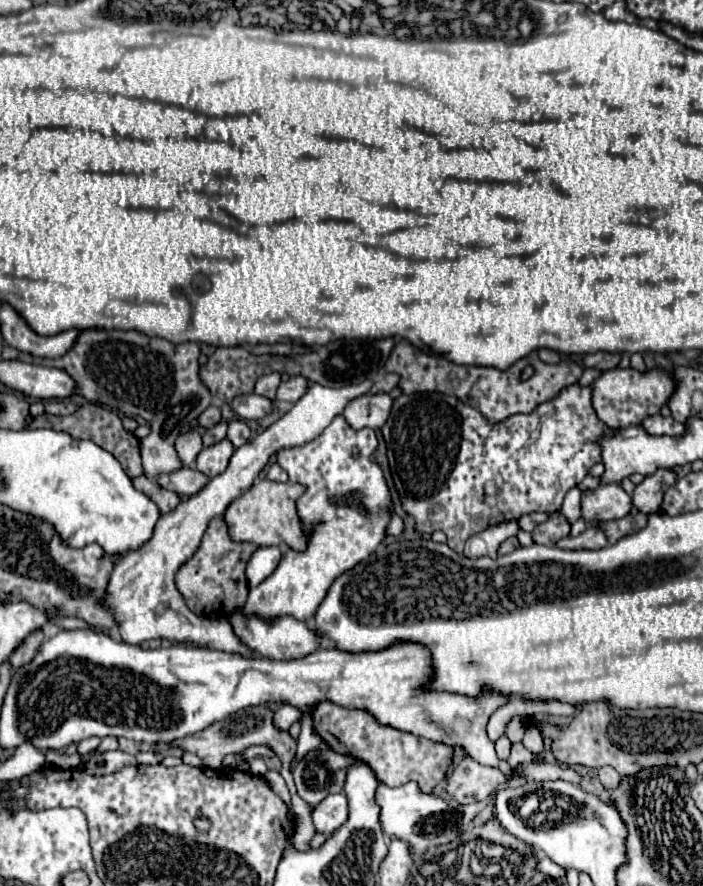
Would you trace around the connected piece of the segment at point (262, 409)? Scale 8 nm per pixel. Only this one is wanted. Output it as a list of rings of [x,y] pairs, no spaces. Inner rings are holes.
[[[244,394],[244,396],[236,396],[232,402],[230,402],[232,410],[248,420],[248,418],[262,418],[270,412],[272,408],[272,402],[268,398],[262,398],[262,396],[256,396],[256,394]]]

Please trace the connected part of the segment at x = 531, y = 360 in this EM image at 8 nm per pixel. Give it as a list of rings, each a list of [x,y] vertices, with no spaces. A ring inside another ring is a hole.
[[[398,340],[386,366],[386,372],[396,372],[400,376],[398,388],[402,394],[414,394],[414,392],[442,392],[460,398],[464,404],[476,408],[482,412],[482,416],[490,424],[504,422],[506,418],[514,414],[532,414],[540,404],[554,400],[564,388],[578,382],[582,376],[582,366],[578,366],[572,360],[562,360],[556,366],[544,364],[536,352],[530,356],[518,360],[508,370],[496,370],[496,368],[482,368],[482,366],[458,366],[444,356],[436,354],[424,354],[416,350],[410,342]],[[526,364],[534,364],[534,376],[526,382],[520,380],[520,372],[526,368]]]

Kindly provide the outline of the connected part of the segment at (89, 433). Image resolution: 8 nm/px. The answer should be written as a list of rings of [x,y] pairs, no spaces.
[[[82,404],[80,408],[76,408],[74,414],[70,416],[40,416],[40,418],[34,418],[34,422],[30,424],[30,428],[52,428],[52,430],[58,430],[58,432],[66,432],[70,434],[72,438],[84,438],[84,440],[92,440],[96,442],[100,448],[108,450],[122,466],[122,470],[130,476],[130,478],[136,478],[144,472],[142,468],[142,462],[140,462],[140,442],[138,438],[124,430],[120,418],[112,412],[112,410],[106,410],[106,408],[100,408],[98,404]]]

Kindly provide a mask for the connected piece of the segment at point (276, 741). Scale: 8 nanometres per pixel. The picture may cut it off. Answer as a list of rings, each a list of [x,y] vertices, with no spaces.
[[[252,706],[248,710],[240,710],[240,712],[224,718],[224,720],[220,720],[220,722],[210,724],[208,728],[196,732],[196,734],[190,734],[190,736],[184,736],[184,738],[178,738],[178,740],[172,742],[172,746],[182,748],[184,752],[196,754],[204,762],[204,766],[208,766],[208,768],[220,768],[222,766],[222,758],[226,754],[240,756],[252,744],[264,744],[264,746],[270,746],[276,752],[276,756],[282,760],[280,774],[286,780],[288,788],[292,790],[294,788],[294,780],[292,780],[290,764],[292,764],[292,760],[296,756],[296,740],[288,732],[282,732],[282,730],[274,728],[272,710],[268,706]]]

